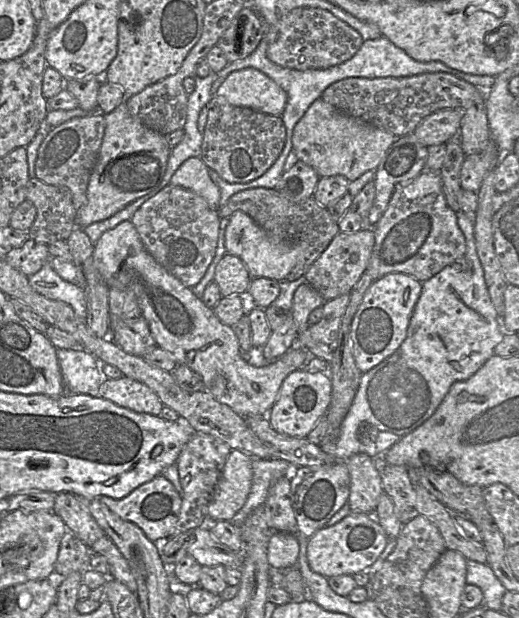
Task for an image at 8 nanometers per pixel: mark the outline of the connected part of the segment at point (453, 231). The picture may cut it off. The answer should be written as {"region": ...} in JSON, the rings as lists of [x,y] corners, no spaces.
{"region":[[[424,170],[392,194],[386,210],[371,227],[375,243],[366,271],[373,281],[389,273],[403,273],[424,282],[444,267],[461,259],[466,250],[465,237],[454,212],[442,192],[442,181],[435,171]]]}

